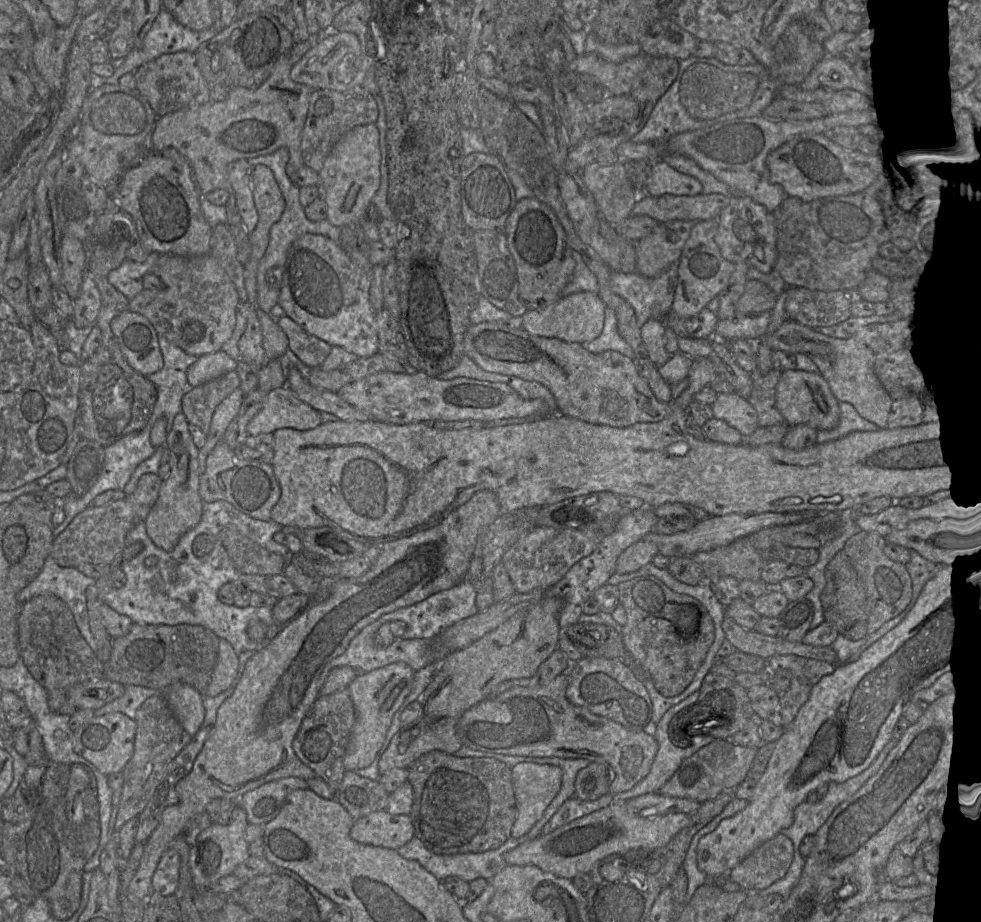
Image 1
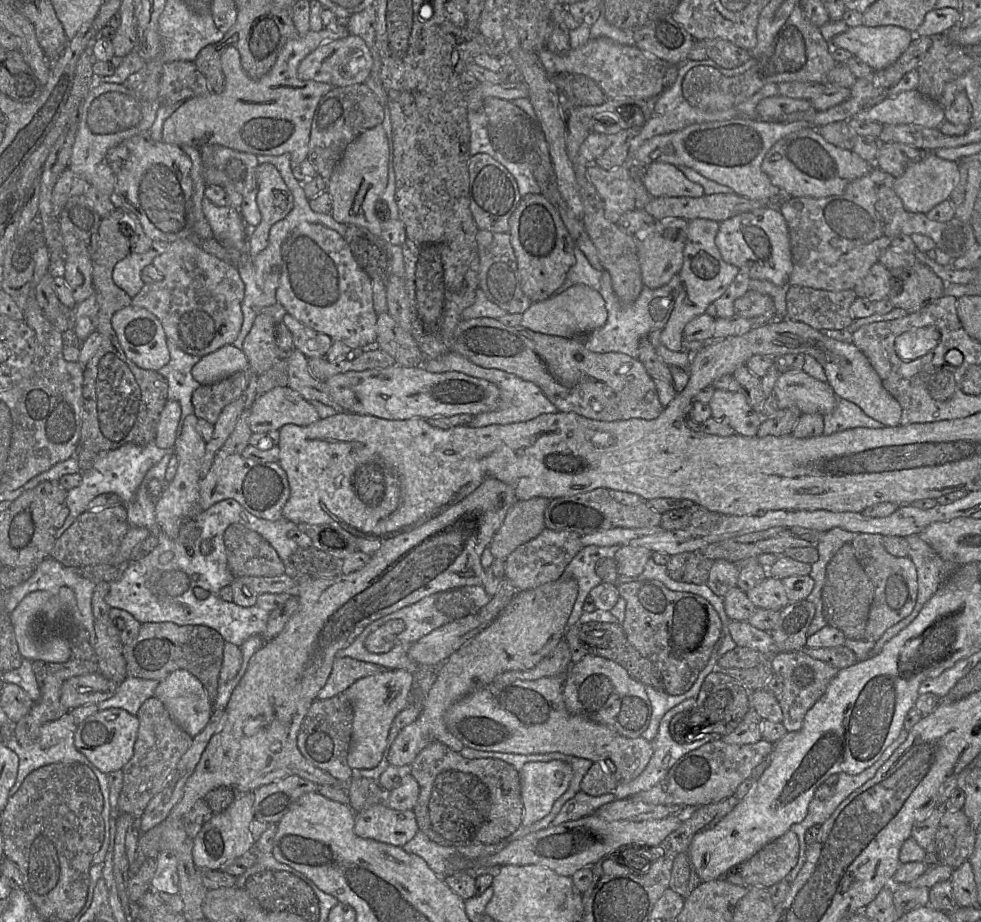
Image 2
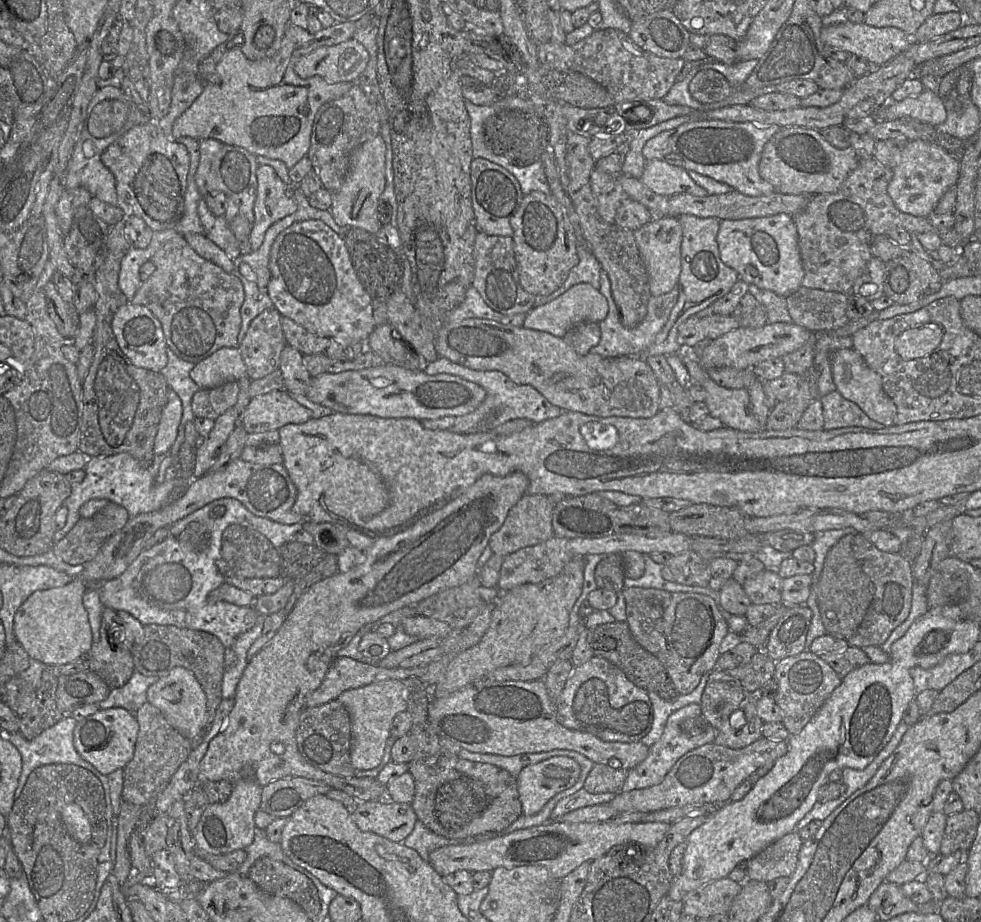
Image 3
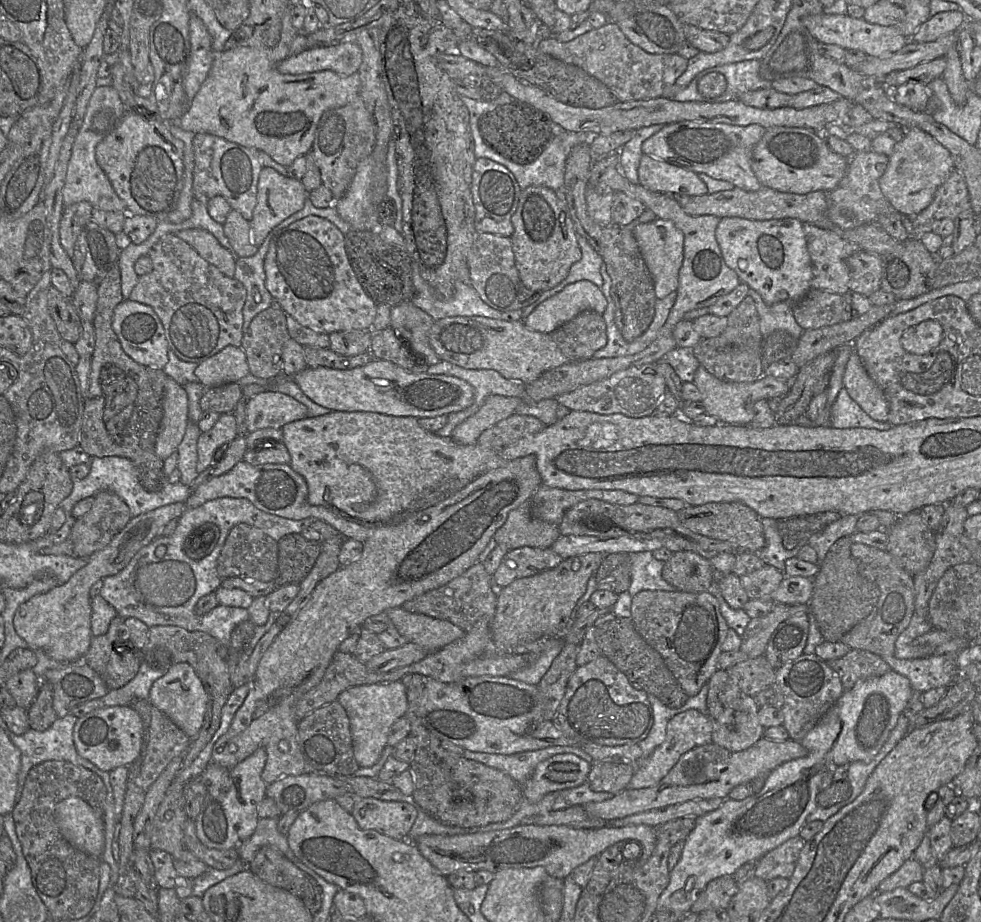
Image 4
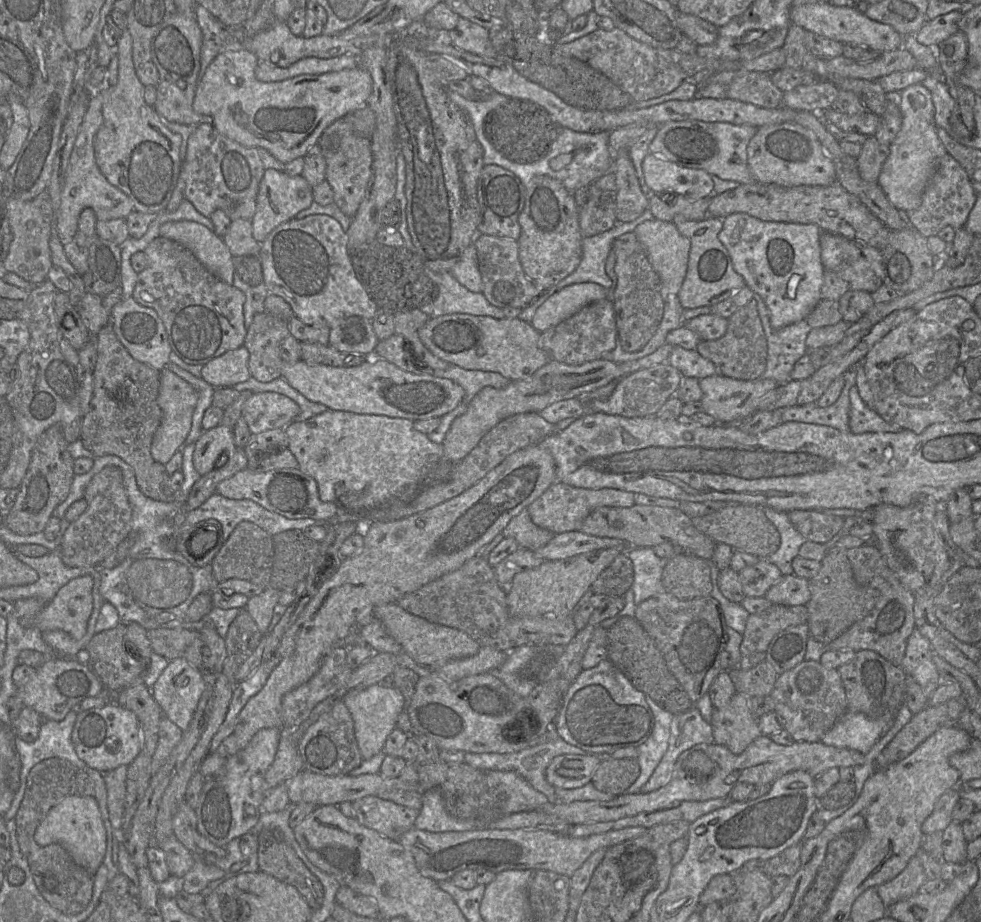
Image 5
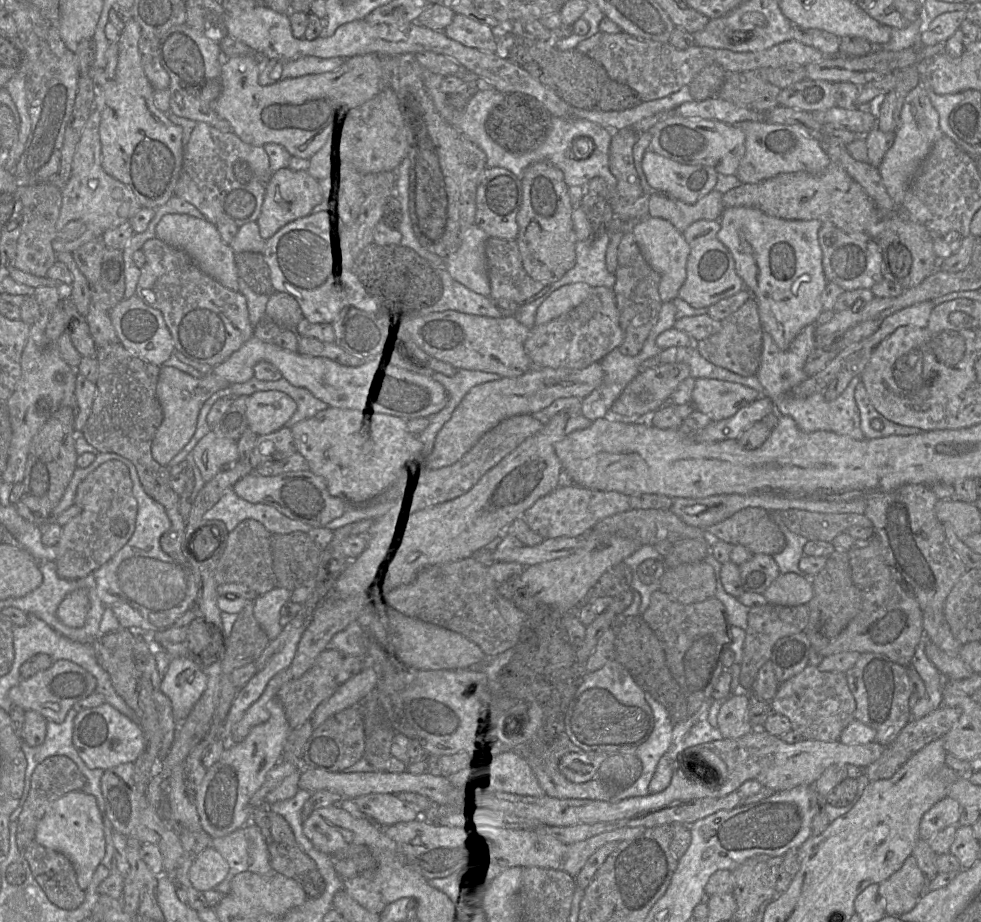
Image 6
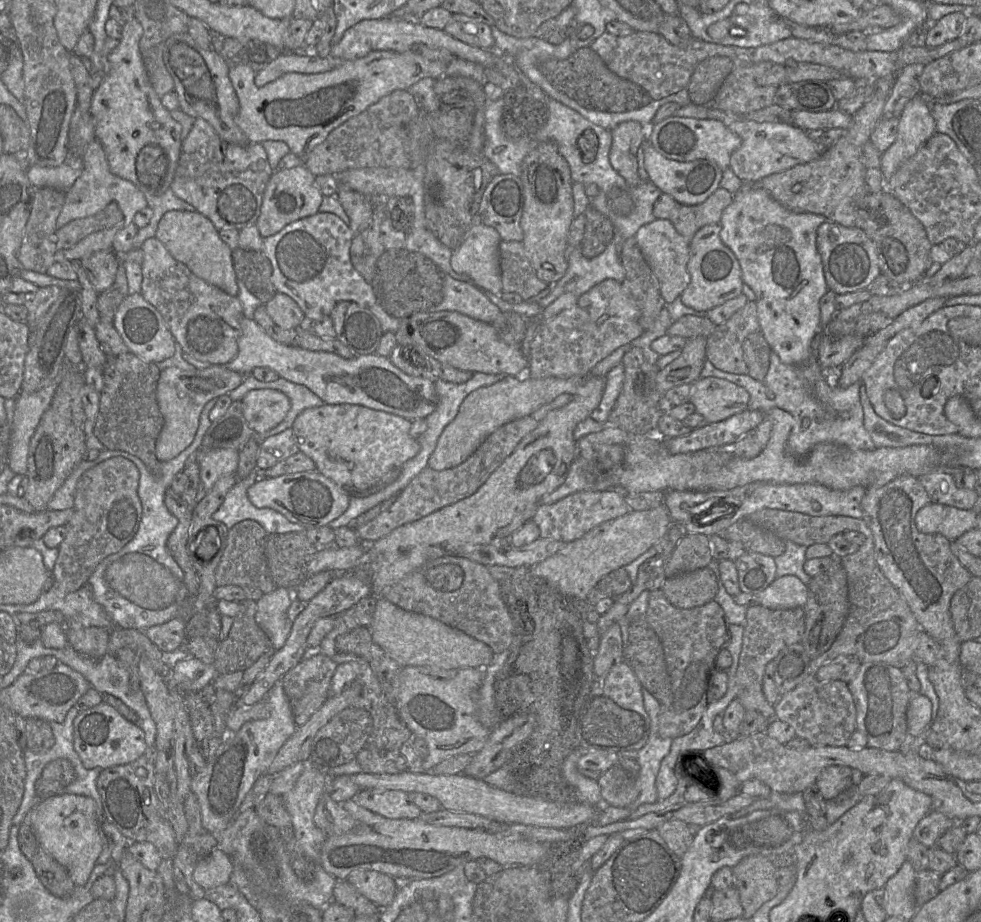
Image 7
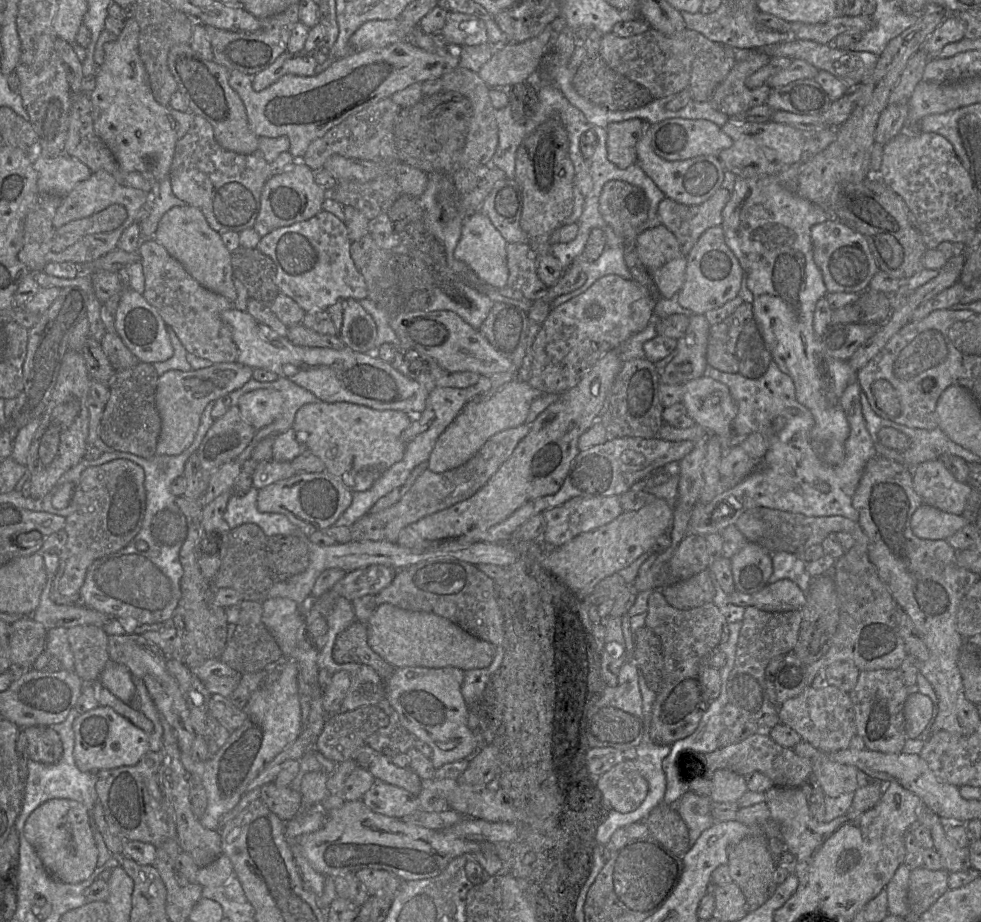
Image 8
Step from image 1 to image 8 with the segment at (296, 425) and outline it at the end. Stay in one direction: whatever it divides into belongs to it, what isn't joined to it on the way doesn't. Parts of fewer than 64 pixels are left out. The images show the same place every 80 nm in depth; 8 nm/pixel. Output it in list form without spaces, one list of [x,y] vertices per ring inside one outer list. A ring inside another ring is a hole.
[[[272,388],[255,389],[243,394],[237,405],[242,418],[259,430],[281,415],[284,397],[280,391]]]

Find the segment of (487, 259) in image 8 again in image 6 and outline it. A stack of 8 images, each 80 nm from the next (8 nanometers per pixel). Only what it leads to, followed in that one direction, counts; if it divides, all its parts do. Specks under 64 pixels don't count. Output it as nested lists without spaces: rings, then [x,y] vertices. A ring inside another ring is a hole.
[[[477,225],[465,235],[457,251],[445,259],[445,266],[453,279],[483,296],[490,296],[485,246],[489,236]]]

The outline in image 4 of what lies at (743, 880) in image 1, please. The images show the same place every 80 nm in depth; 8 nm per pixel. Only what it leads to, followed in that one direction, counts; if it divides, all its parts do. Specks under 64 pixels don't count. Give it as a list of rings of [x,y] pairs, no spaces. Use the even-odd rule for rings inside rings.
[[[799,835],[772,849],[756,862],[754,876],[770,881],[777,877],[789,879],[796,867],[805,840]]]

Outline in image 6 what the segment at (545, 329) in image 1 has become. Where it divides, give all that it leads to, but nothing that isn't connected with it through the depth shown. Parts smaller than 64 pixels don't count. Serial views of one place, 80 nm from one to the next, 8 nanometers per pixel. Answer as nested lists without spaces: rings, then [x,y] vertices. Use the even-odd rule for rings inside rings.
[[[586,283],[565,285],[553,292],[538,308],[535,325],[547,323],[579,305],[591,293]]]

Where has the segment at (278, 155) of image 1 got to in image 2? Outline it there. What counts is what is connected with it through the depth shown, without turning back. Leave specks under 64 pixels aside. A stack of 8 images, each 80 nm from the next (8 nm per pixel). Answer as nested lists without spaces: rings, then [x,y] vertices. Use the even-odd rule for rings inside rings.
[[[288,154],[279,156],[257,155],[257,161],[258,164],[269,163],[277,168],[285,184],[291,191],[293,196],[293,208],[285,218],[272,225],[269,230],[267,246],[259,254],[250,256],[246,246],[246,250],[240,252],[237,256],[236,268],[245,285],[245,296],[242,301],[244,326],[233,343],[233,345],[239,349],[241,349],[242,343],[249,333],[256,316],[261,313],[263,308],[273,306],[277,303],[276,291],[281,275],[281,247],[292,230],[302,222],[310,222],[331,228],[344,237],[347,229],[347,225],[336,222],[330,213],[318,213],[311,209],[309,200],[305,196],[302,188],[302,183],[298,182],[292,174],[290,156]]]

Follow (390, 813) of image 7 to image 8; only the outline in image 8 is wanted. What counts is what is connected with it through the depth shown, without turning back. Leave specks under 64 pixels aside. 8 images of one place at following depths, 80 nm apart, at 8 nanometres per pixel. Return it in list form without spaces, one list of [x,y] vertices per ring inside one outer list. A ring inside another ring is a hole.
[[[376,782],[361,801],[373,812],[401,819],[420,809],[417,796],[385,782]]]

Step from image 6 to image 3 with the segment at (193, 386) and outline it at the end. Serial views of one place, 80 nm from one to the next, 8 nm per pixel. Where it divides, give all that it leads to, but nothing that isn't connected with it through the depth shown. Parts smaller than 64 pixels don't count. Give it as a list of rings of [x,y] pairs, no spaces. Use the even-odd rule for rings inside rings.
[[[168,387],[167,401],[163,408],[157,435],[154,440],[155,455],[165,454],[171,449],[177,438],[182,412],[180,397]]]

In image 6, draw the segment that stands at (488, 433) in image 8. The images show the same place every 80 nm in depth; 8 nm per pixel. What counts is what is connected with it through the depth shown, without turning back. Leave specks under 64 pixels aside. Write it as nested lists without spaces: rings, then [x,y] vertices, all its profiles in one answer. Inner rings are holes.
[[[600,362],[583,369],[532,368],[519,377],[502,377],[473,387],[459,403],[451,419],[439,431],[430,452],[430,466],[443,468],[460,460],[489,430],[506,418],[521,414],[534,414],[560,398],[583,399],[595,390],[603,380],[604,371]]]

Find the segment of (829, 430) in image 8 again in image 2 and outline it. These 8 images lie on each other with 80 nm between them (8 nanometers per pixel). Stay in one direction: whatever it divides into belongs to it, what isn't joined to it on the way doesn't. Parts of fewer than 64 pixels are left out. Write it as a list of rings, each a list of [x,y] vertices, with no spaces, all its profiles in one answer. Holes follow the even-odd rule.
[[[763,206],[720,222],[715,244],[722,259],[739,270],[746,270],[750,279],[769,281],[776,286],[788,284],[792,271],[790,237],[777,207]]]

